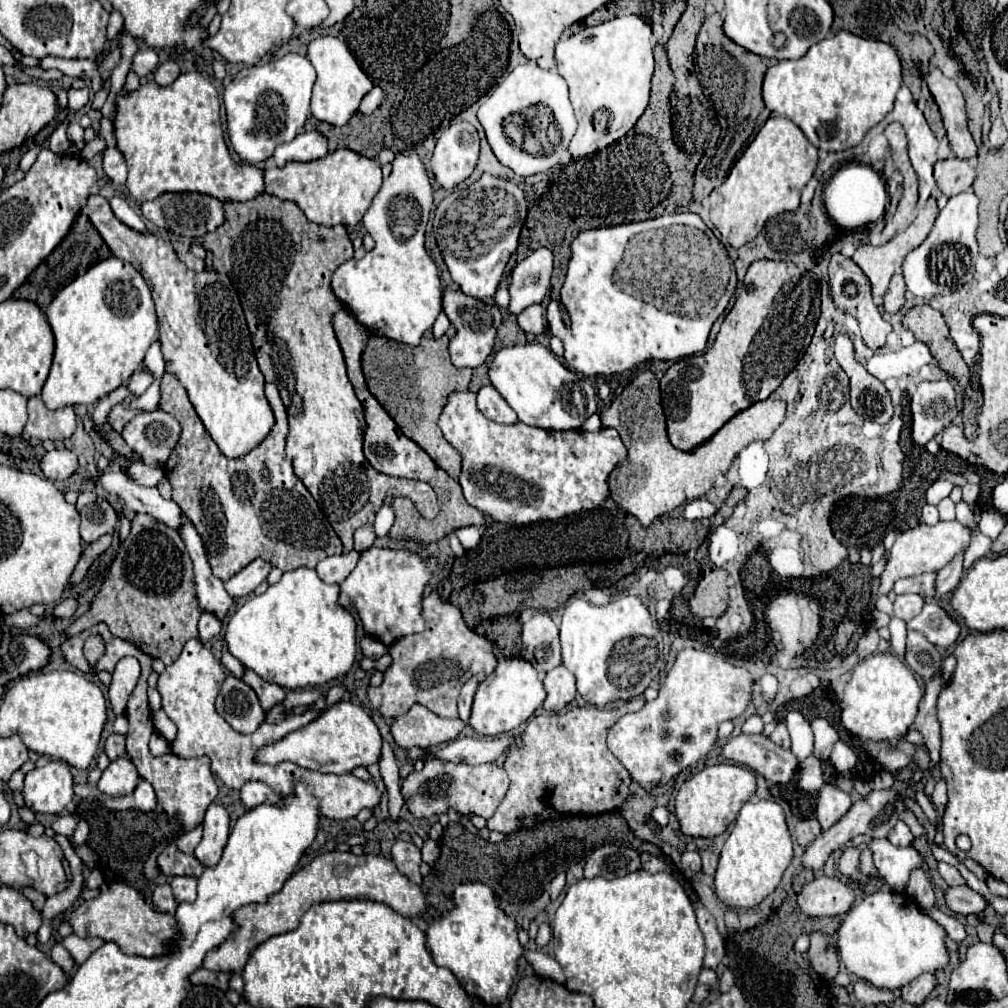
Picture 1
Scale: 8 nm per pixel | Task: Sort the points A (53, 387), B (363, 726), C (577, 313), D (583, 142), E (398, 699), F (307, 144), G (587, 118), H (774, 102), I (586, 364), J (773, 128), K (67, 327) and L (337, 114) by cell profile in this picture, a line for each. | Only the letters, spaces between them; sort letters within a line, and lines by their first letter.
A K
B
C I
D G
E
F
H
J
L

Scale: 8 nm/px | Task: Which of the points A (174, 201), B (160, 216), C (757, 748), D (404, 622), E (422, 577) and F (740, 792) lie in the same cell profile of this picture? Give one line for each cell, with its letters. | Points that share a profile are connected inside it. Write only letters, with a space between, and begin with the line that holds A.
A B
C
D E
F

